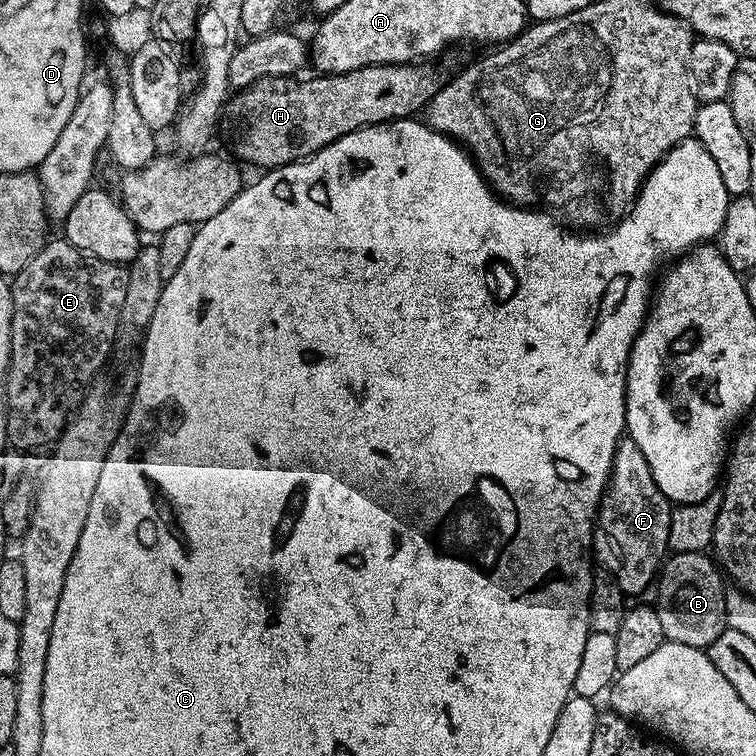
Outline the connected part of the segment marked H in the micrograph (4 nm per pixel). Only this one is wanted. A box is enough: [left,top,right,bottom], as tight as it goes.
[230,62,446,170]

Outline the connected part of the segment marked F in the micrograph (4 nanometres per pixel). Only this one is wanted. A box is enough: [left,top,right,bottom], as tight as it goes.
[592,439,673,594]

